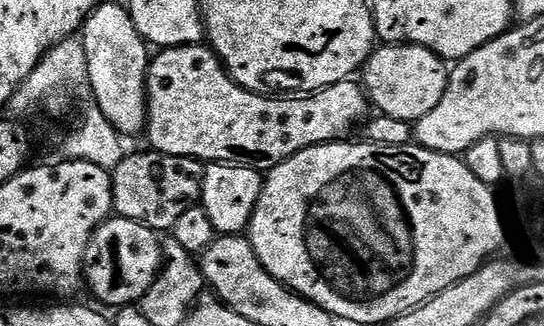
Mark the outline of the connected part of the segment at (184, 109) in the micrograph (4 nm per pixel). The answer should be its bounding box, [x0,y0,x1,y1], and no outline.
[146,44,370,171]

